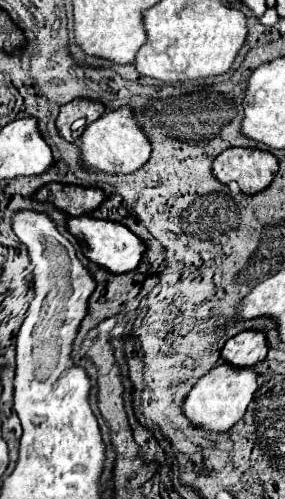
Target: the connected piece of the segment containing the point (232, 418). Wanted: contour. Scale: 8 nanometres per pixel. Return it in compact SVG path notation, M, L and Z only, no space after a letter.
M222 362L220 366L204 374L186 394L182 402L182 412L192 426L214 434L224 434L244 416L254 392L258 390L256 380L258 376L254 374L254 370L232 370L226 366L226 362Z

